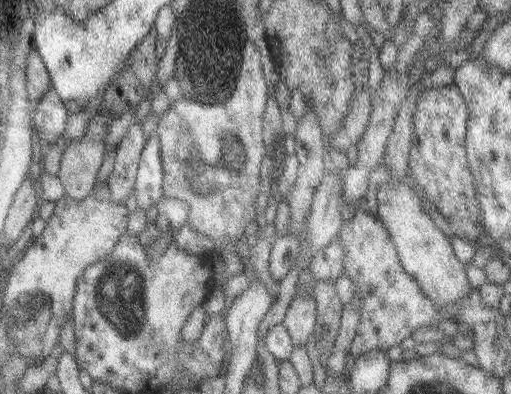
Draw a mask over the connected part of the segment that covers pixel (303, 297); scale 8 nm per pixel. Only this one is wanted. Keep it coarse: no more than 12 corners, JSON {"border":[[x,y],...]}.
{"border":[[312,293],[294,295],[280,321],[293,347],[315,327]]}

